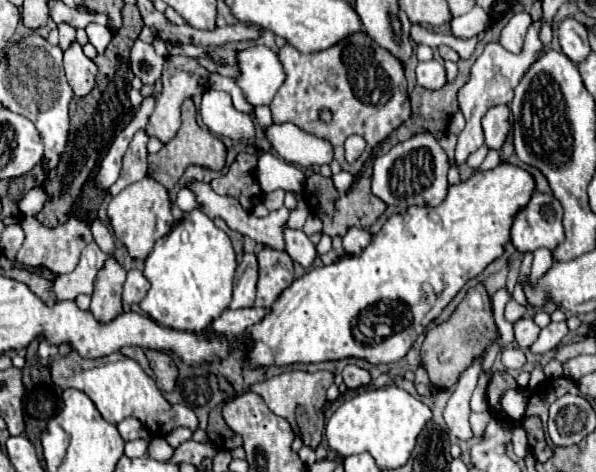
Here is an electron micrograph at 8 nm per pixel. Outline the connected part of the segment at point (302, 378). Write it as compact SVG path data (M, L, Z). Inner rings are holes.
M290 370L290 372L282 372L270 380L252 384L252 392L260 394L266 402L266 406L276 412L278 416L286 418L292 424L292 430L304 440L306 446L316 448L322 440L322 432L324 432L324 418L322 418L322 404L326 400L326 390L328 386L334 382L334 374L320 370L320 372L302 372L302 370Z

